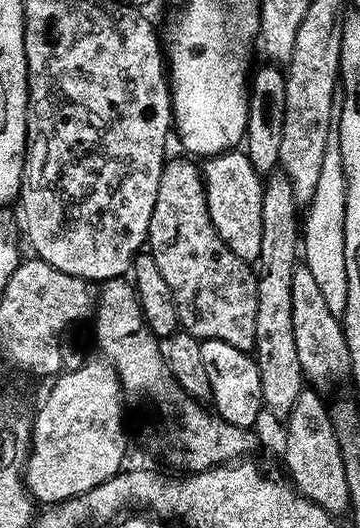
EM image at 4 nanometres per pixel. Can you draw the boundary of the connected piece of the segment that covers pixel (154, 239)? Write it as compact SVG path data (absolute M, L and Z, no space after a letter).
M172 156L161 171L146 248L157 259L157 267L173 291L182 328L200 339L221 339L229 347L251 353L257 335L256 270L233 255L217 235L207 210L203 170L190 156L182 156Z

